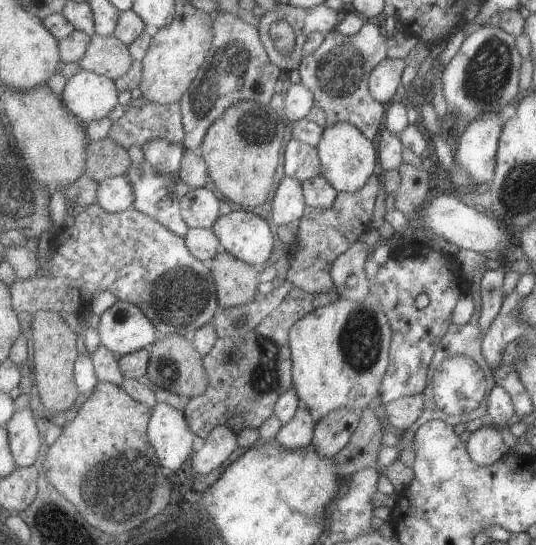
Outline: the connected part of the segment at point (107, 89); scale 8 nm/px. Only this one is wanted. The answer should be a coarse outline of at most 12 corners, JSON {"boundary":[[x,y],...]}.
{"boundary":[[82,68],[62,99],[87,124],[120,105],[116,80]]}

